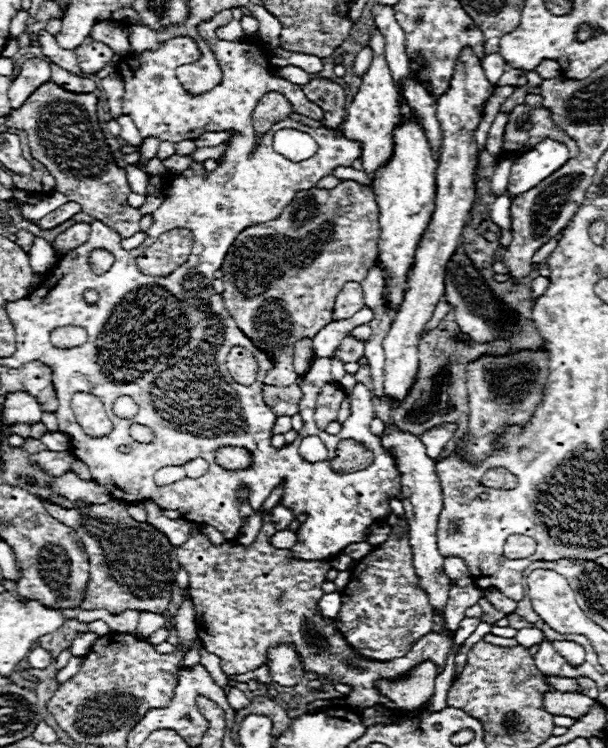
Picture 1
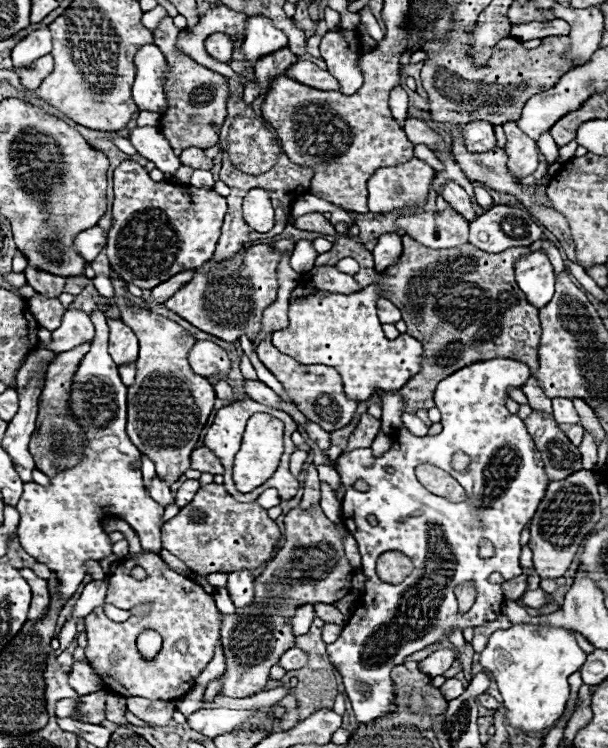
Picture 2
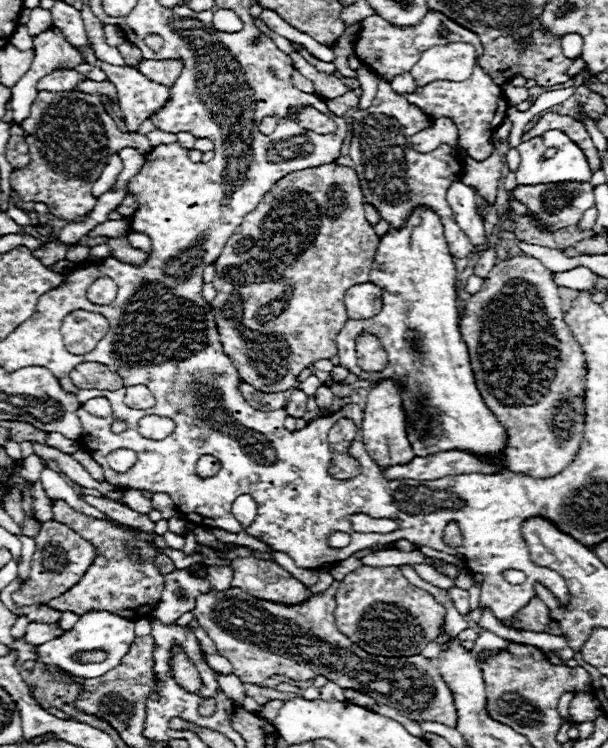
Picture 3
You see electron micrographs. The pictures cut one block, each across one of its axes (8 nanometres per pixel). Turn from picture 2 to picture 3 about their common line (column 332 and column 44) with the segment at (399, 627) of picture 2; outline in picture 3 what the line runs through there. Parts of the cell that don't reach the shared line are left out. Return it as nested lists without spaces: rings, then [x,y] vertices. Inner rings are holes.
[[[86,612],[78,618],[78,622],[74,624],[72,630],[66,630],[62,636],[36,646],[34,654],[48,668],[58,668],[58,670],[62,670],[70,676],[76,676],[76,678],[98,678],[120,664],[122,656],[130,650],[134,638],[136,638],[136,634],[134,634],[134,622],[132,620],[126,620],[122,616],[114,616],[112,612]],[[96,648],[108,652],[108,658],[100,664],[76,664],[70,660],[70,656],[76,650],[96,650]]]

